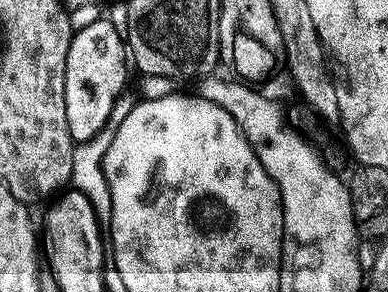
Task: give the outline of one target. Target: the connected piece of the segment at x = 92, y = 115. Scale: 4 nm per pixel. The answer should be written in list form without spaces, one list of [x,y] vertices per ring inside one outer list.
[[[97,18],[74,33],[67,48],[65,69],[67,128],[74,143],[80,144],[91,140],[107,124],[118,98],[127,90],[125,62],[127,66],[127,42],[118,23],[116,26],[105,18]]]

